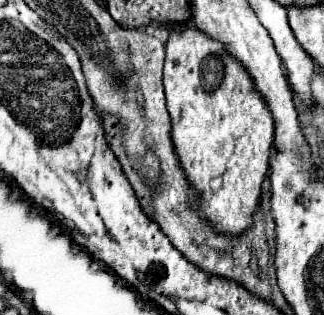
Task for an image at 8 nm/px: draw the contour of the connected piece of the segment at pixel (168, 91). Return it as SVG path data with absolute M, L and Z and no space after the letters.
M169 28L169 40L165 44L163 86L165 86L165 96L167 96L167 110L169 110L171 122L173 122L171 138L173 138L173 144L175 144L175 152L179 156L179 162L181 162L183 170L187 172L189 182L201 192L201 212L203 212L203 216L207 220L211 220L219 232L225 232L225 234L243 232L251 224L253 210L255 210L255 206L259 202L259 196L261 196L261 184L263 184L263 180L267 176L267 170L269 170L269 156L271 156L271 144L273 144L273 116L271 116L271 110L267 108L267 104L263 104L263 96L259 96L259 92L255 92L255 84L251 84L251 78L247 76L247 72L243 72L243 66L239 64L239 60L235 60L235 56L227 56L227 52L223 52L223 44L219 44L219 40L211 40L211 36L207 36L205 32L199 32L197 28L183 28L183 30Z

